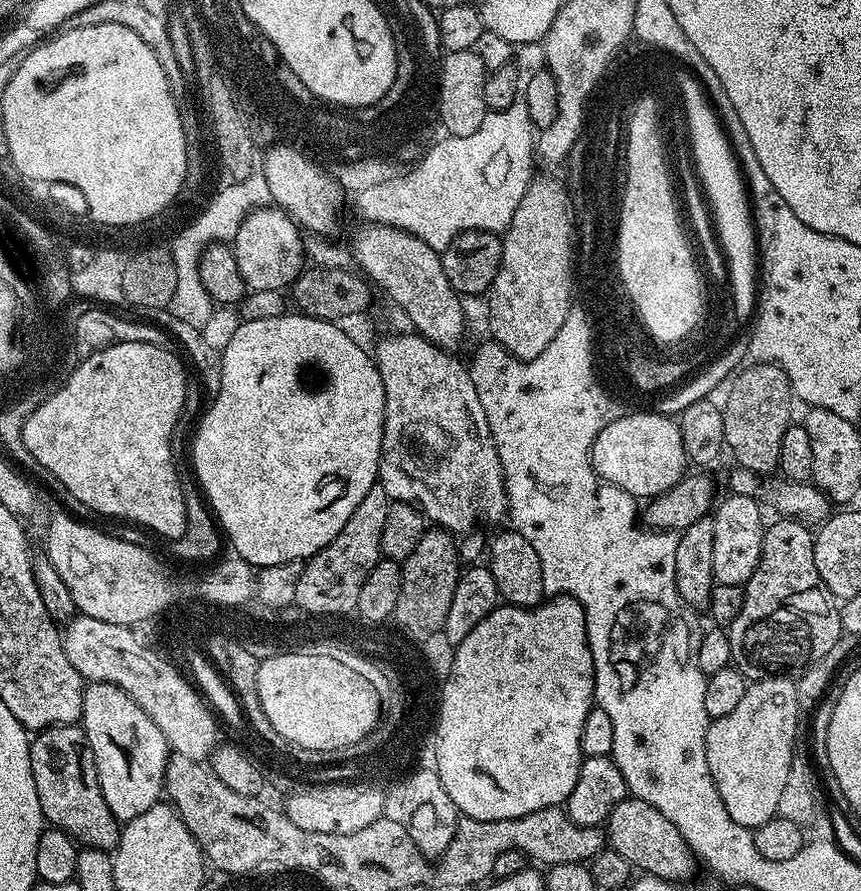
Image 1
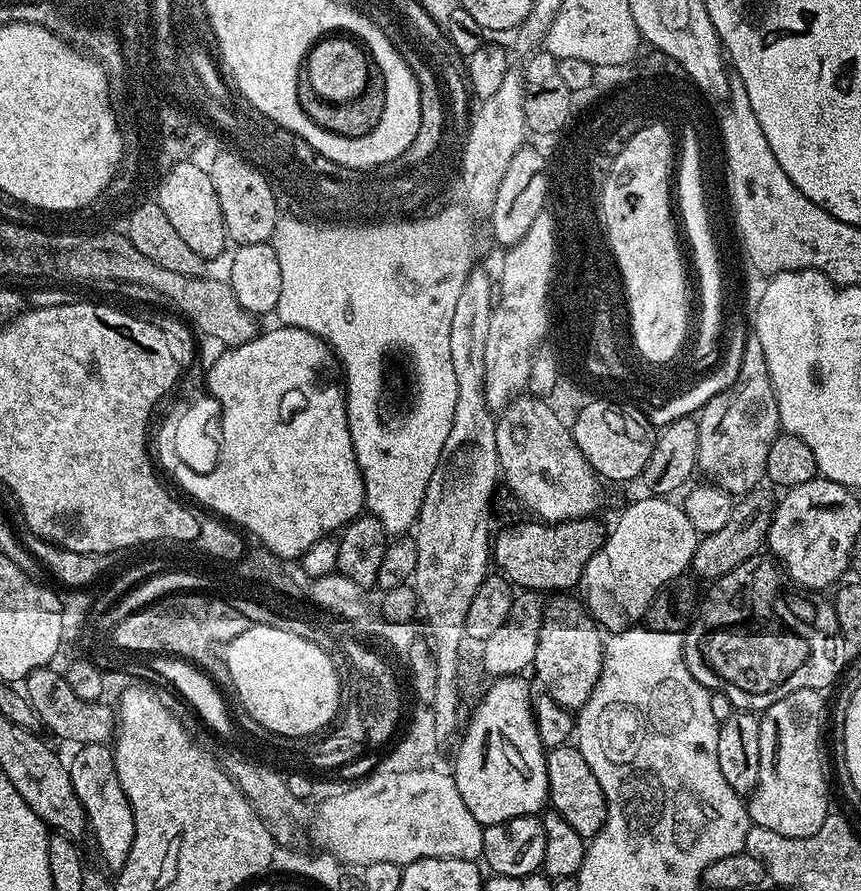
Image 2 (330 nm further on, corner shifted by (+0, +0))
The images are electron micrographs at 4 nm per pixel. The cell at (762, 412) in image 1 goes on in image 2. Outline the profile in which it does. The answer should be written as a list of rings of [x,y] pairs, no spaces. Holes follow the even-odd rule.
[[[755,490],[741,495],[732,505],[732,513],[726,521],[726,526],[722,526],[722,530],[714,534],[697,539],[694,558],[690,565],[693,577],[701,581],[704,579],[708,580],[707,582],[715,582],[733,572],[738,566],[742,566],[742,562],[761,555],[768,539],[774,507],[774,496],[762,491]]]

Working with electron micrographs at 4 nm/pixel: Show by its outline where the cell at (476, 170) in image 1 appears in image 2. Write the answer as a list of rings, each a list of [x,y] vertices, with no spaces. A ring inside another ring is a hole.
[[[448,212],[448,216],[440,216],[440,220],[428,220],[428,224],[400,224],[400,228],[360,228],[360,232],[344,232],[344,228],[312,228],[307,229],[305,227],[294,227],[296,219],[283,217],[280,218],[276,224],[276,229],[272,235],[272,240],[275,241],[276,253],[278,254],[278,266],[282,269],[282,295],[278,298],[278,306],[276,307],[275,315],[280,316],[279,323],[289,328],[305,328],[310,334],[314,334],[318,338],[322,338],[325,342],[331,346],[332,351],[336,354],[336,359],[340,361],[340,367],[342,369],[342,380],[346,385],[346,395],[348,397],[348,425],[350,426],[350,442],[354,442],[354,458],[358,462],[358,470],[362,474],[362,482],[364,483],[364,502],[367,511],[374,517],[378,518],[378,522],[382,522],[385,532],[389,537],[395,538],[402,536],[413,531],[415,522],[419,517],[419,510],[422,509],[423,499],[426,498],[427,483],[430,482],[431,475],[434,474],[435,467],[438,466],[440,455],[443,452],[443,447],[446,445],[446,438],[449,437],[450,428],[453,425],[454,419],[454,406],[458,397],[458,383],[454,378],[453,363],[450,362],[450,322],[453,321],[454,306],[457,305],[458,294],[462,291],[462,286],[466,285],[466,280],[469,272],[474,267],[474,261],[472,261],[472,220],[468,214],[455,214],[455,212]],[[398,354],[404,354],[404,368],[408,368],[406,372],[406,384],[407,387],[412,387],[412,405],[408,408],[408,413],[401,418],[397,424],[387,424],[384,421],[383,416],[380,414],[380,399],[386,395],[386,389],[384,387],[384,379],[382,378],[382,369],[380,364],[382,360],[390,360],[390,362],[398,362],[398,366],[394,368],[402,368],[402,358],[398,358]]]

